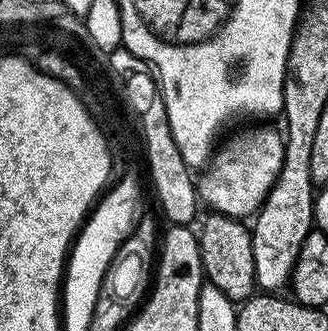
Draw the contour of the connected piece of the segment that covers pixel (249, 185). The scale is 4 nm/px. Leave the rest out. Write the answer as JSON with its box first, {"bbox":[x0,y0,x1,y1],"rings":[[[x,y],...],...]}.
{"bbox":[199,123,285,219],"rings":[[[261,123],[258,129],[237,133],[229,142],[214,152],[207,168],[199,177],[199,197],[214,213],[228,217],[249,219],[267,199],[279,171],[283,167],[285,138],[280,132],[268,129]]]}

